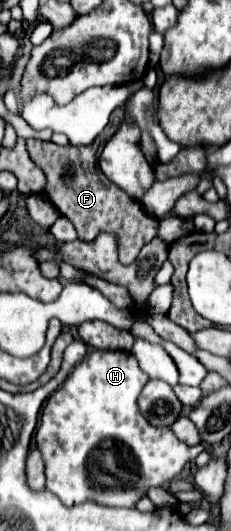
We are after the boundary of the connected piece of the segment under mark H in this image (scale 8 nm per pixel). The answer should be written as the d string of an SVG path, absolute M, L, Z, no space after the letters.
M92 349L72 369L66 381L46 401L36 431L36 445L46 463L46 487L66 505L96 501L110 507L134 507L150 487L172 481L188 461L194 461L204 445L194 447L178 441L166 427L152 427L138 409L138 395L146 385L148 375L140 369L136 357L126 351L100 351Z

